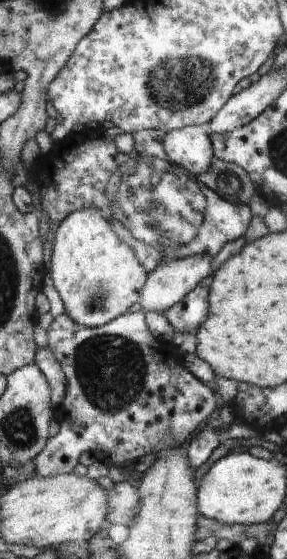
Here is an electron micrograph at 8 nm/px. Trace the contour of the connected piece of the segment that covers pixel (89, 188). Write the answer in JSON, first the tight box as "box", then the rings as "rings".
{"box":[31,121,252,274],"rings":[[[94,121],[92,126],[85,126],[82,131],[72,130],[64,140],[54,141],[50,154],[38,155],[31,173],[32,180],[39,186],[34,192],[38,194],[38,200],[42,198],[42,208],[50,215],[53,225],[63,222],[76,211],[98,207],[114,220],[116,234],[133,248],[149,274],[166,261],[164,256],[181,259],[210,255],[214,258],[227,242],[241,237],[247,232],[246,228],[250,228],[252,214],[248,205],[230,202],[200,182],[197,174],[168,160],[163,147],[167,133],[164,129],[142,129],[133,133],[136,147],[129,154],[118,151],[114,143],[115,132],[117,126],[105,129]]]}

